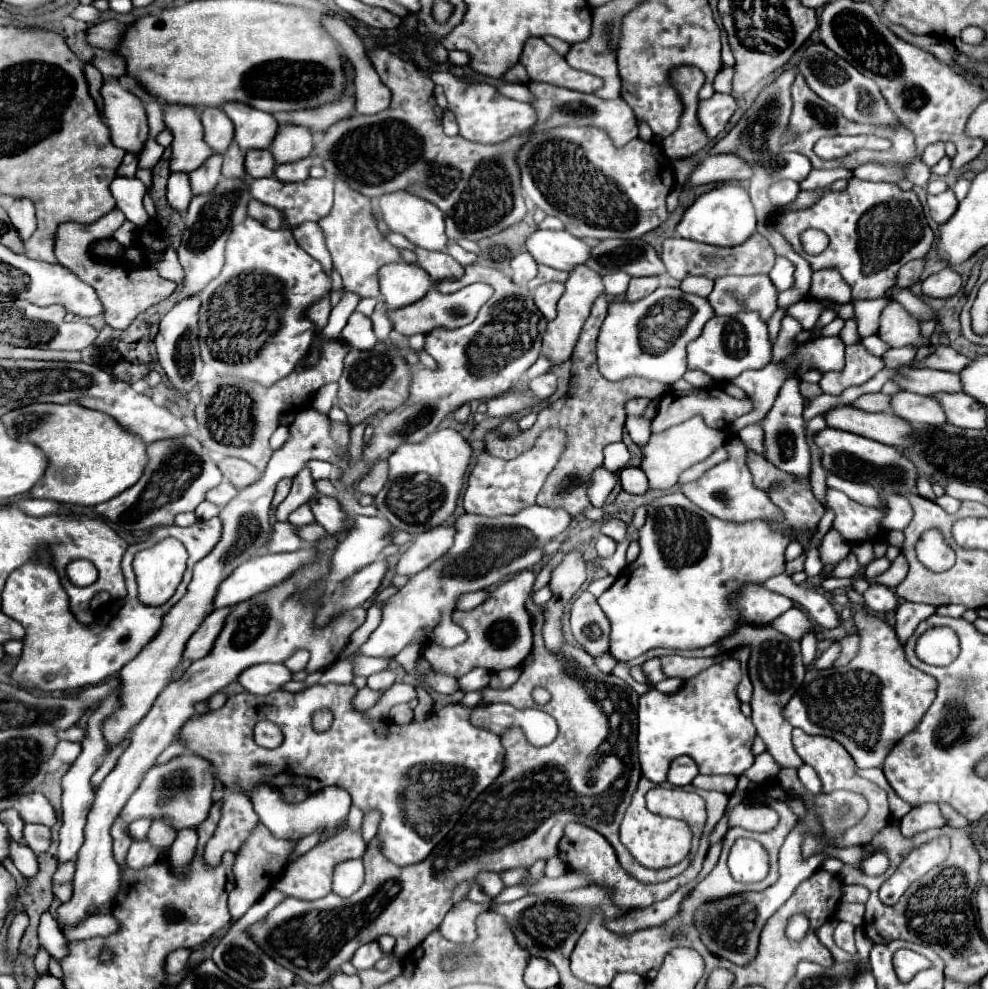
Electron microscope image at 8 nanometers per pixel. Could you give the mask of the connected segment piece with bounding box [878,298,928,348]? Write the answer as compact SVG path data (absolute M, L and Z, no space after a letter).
M888 298L886 308L882 310L880 316L880 330L878 336L882 340L886 340L892 348L900 348L900 346L922 346L928 344L926 338L922 338L918 322L914 318L908 316L908 312L904 312L902 304Z

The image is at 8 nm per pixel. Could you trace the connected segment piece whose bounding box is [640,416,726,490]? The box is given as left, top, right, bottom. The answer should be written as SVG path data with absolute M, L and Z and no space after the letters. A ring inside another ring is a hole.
M694 416L678 426L672 426L672 428L666 428L664 432L652 434L648 444L642 446L640 470L646 474L650 488L670 490L678 484L678 478L686 468L694 466L696 462L702 462L716 448L720 448L724 444L724 440L726 440L726 436L722 434L722 430L710 428L704 424L704 420L700 416Z

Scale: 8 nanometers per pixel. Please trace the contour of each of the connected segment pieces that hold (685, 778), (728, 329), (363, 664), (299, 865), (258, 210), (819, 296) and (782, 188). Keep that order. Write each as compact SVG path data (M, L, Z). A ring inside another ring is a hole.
M678 756L668 770L668 782L674 786L686 786L694 780L696 774L698 766L694 764L694 760L690 756Z
M738 312L732 316L714 316L702 330L702 334L688 344L688 368L690 370L702 370L716 382L730 382L744 370L758 370L764 368L768 362L772 362L772 344L768 340L768 326L760 318L758 312Z
M358 656L354 662L354 676L368 677L374 672L380 672L388 668L388 658L368 658L368 656Z
M342 824L332 836L328 836L326 840L322 840L314 848L306 854L294 860L286 872L284 878L278 882L278 890L282 890L286 896L294 896L294 898L302 898L302 900L316 900L322 898L326 894L330 894L330 876L332 876L332 868L334 864L342 862L342 860L350 860L350 858L362 858L366 852L366 842L362 838L362 830L352 830L348 824Z
M250 200L250 204L248 204L248 216L258 220L258 222L262 222L264 226L268 226L272 230L278 230L280 222L282 222L278 212L274 212L274 208L270 208L270 206L266 206L266 204L258 202L258 200Z
M822 268L812 274L809 295L815 300L834 300L838 304L846 304L852 300L850 286L834 268Z
M780 180L778 184L770 186L770 200L774 206L786 206L790 200L794 200L798 190L800 190L800 186L796 182Z

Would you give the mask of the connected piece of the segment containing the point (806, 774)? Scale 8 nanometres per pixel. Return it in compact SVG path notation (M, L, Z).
M804 764L802 770L798 770L798 778L800 778L800 782L806 786L806 790L808 790L810 794L818 794L818 792L822 792L820 778L818 778L818 774L816 774L816 770L814 770L812 766Z

